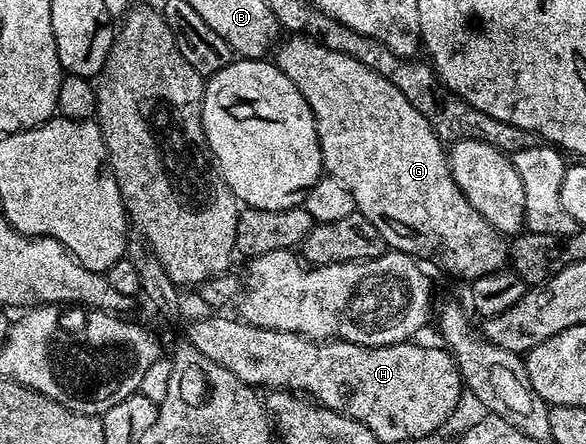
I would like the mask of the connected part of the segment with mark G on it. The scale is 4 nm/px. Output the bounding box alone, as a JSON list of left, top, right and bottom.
[275,34,509,282]

